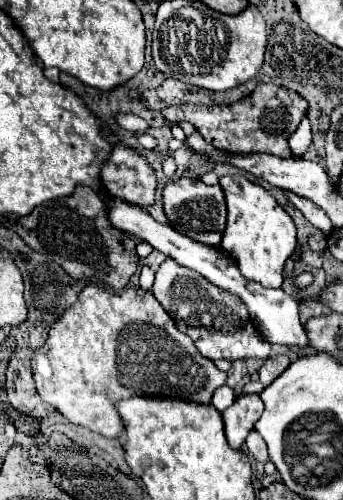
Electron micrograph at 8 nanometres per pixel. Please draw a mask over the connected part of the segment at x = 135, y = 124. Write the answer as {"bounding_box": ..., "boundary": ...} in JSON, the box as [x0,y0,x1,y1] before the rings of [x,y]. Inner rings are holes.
{"bounding_box":[118,114,149,132],"boundary":[[[134,114],[120,116],[120,120],[118,120],[118,126],[126,128],[126,130],[130,130],[130,132],[138,132],[138,130],[146,132],[146,130],[149,128],[148,123],[144,122],[144,120],[140,120],[140,118],[138,118],[138,116],[134,116]]]}

